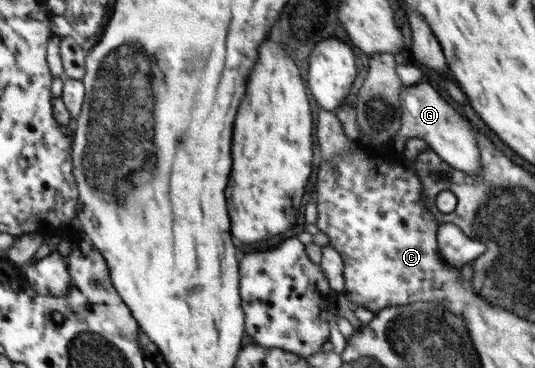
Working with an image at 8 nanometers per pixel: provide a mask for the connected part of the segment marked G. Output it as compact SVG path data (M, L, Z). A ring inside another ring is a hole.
M416 84L403 87L399 93L402 118L400 129L391 142L392 152L402 152L409 138L422 138L429 148L433 149L448 165L463 174L473 174L475 178L481 174L480 150L475 128L469 123L461 109L454 108L443 99L440 91L433 89L429 84Z

